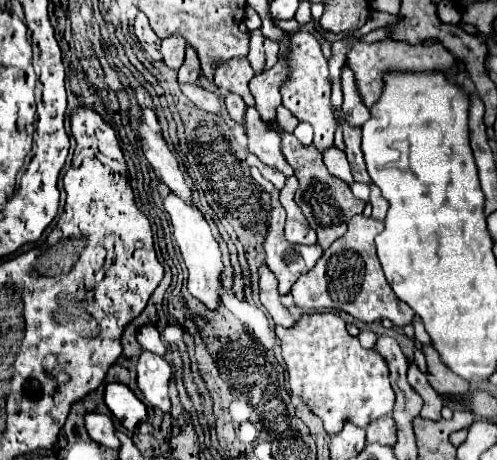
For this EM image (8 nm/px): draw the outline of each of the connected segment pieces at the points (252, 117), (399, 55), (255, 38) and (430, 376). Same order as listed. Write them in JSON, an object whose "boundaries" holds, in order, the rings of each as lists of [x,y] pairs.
{"boundaries":[[[[251,106],[245,110],[245,134],[249,152],[253,152],[263,164],[277,168],[285,176],[293,176],[293,168],[281,156],[281,136],[277,136],[273,130],[267,130],[257,110]]],[[[381,40],[381,42],[357,42],[351,52],[347,54],[347,64],[349,68],[355,72],[357,78],[357,88],[361,92],[361,98],[365,102],[367,108],[371,108],[375,104],[375,100],[379,100],[381,92],[383,92],[383,76],[387,72],[433,72],[433,70],[449,70],[453,66],[457,66],[455,56],[443,48],[439,42],[433,44],[417,44],[411,46],[407,42],[397,42],[397,40]]],[[[251,30],[251,42],[249,42],[249,54],[247,60],[251,62],[251,68],[255,72],[263,70],[263,62],[265,62],[265,52],[263,52],[263,34],[259,30]]],[[[425,344],[423,348],[423,354],[425,354],[425,360],[427,360],[427,380],[431,382],[431,386],[439,392],[439,394],[463,394],[467,392],[469,384],[459,378],[457,374],[453,374],[441,360],[439,360],[439,354],[435,352],[433,346]]]]}

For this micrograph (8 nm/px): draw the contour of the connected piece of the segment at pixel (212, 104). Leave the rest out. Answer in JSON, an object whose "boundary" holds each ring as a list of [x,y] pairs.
{"boundary":[[[181,84],[181,92],[201,110],[207,112],[219,112],[219,96],[197,86],[197,84]]]}

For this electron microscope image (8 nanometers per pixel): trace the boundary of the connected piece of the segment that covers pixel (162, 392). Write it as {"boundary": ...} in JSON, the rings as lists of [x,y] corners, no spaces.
{"boundary":[[[143,350],[137,360],[137,386],[143,392],[145,400],[161,408],[163,412],[169,412],[171,408],[167,394],[169,380],[171,380],[171,366],[157,354]]]}

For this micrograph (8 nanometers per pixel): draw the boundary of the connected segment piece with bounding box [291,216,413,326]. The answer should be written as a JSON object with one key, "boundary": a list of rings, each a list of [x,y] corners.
{"boundary":[[[355,216],[347,222],[347,234],[339,238],[329,250],[323,252],[311,272],[297,278],[291,288],[291,296],[299,308],[309,310],[343,310],[361,322],[377,322],[389,318],[395,326],[405,326],[413,320],[413,310],[395,298],[391,286],[387,286],[381,262],[375,252],[375,236],[383,230],[383,222]]]}

